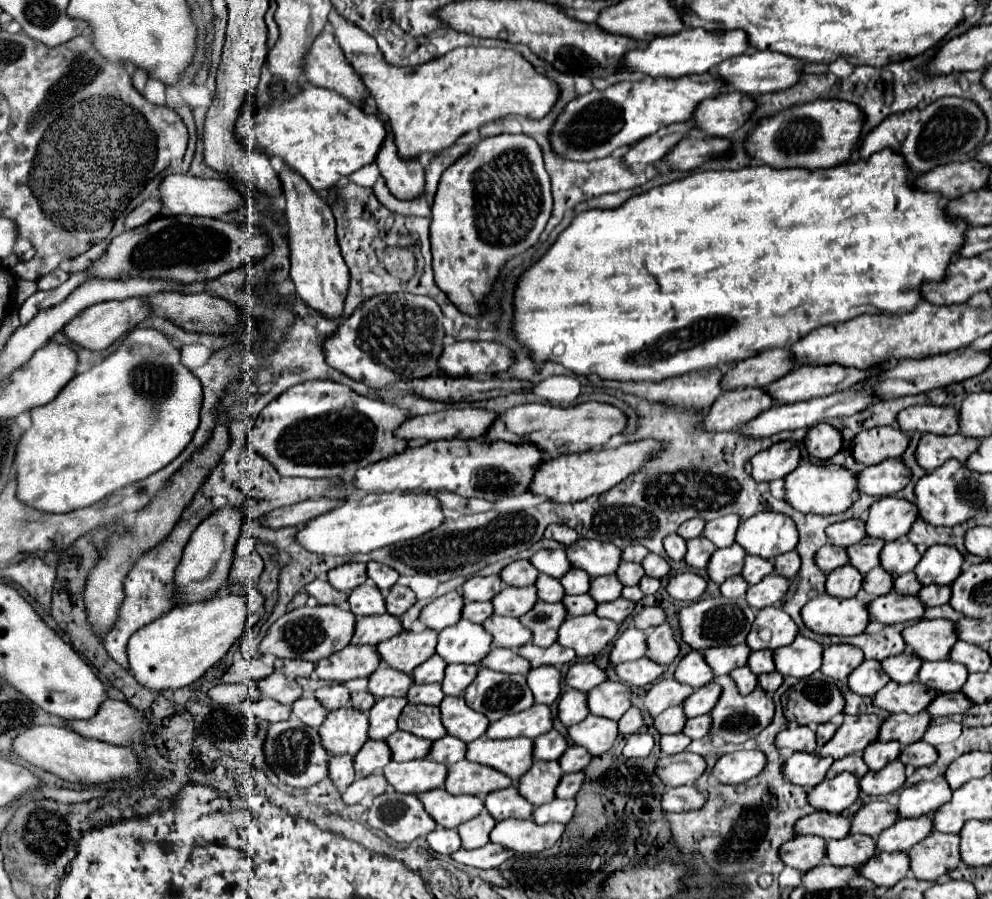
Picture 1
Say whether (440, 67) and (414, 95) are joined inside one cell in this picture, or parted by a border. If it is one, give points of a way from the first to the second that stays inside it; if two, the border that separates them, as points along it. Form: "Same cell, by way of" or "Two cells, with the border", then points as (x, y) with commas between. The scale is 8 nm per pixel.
Same cell, by way of (430, 77)

